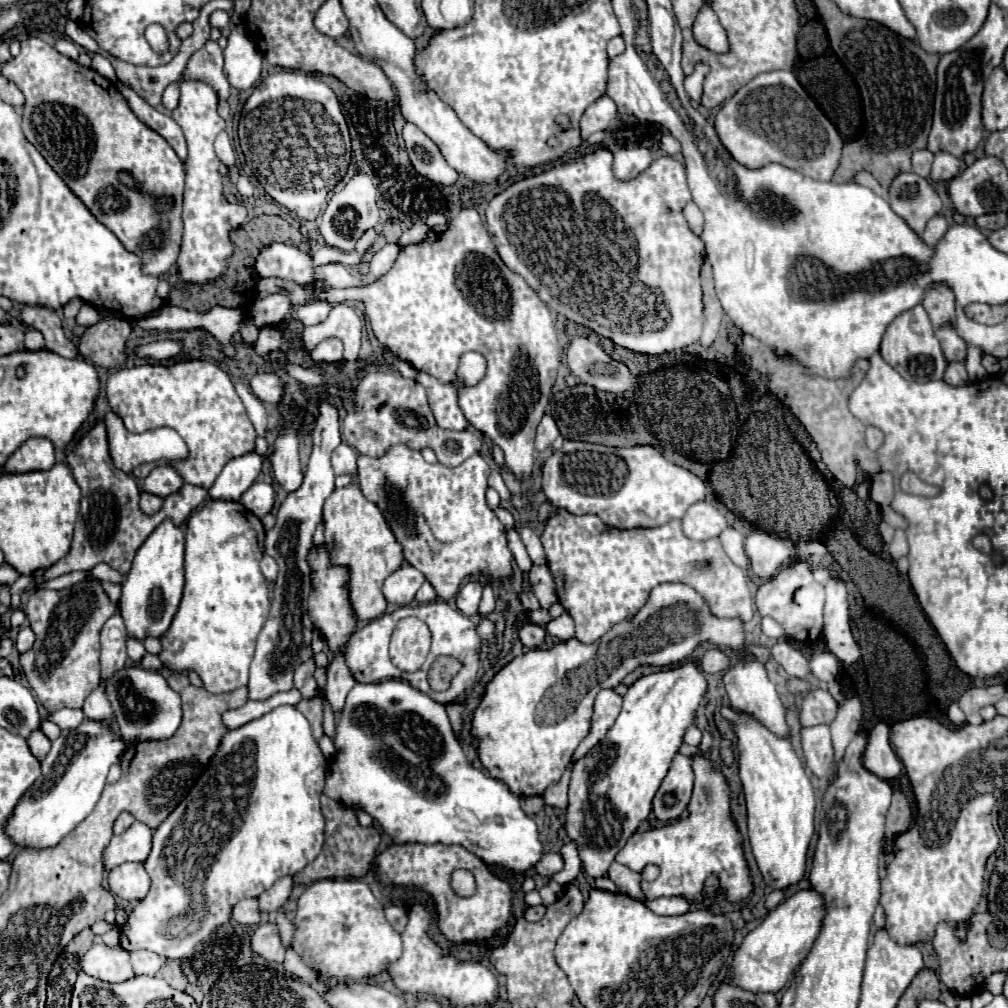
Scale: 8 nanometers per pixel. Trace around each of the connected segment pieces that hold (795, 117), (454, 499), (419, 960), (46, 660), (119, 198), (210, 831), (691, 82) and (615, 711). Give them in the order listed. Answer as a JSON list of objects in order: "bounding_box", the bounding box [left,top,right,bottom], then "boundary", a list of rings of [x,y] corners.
[{"bounding_box":[714,70,842,182],"boundary":[[[776,70],[750,80],[720,108],[714,128],[732,158],[746,168],[762,168],[778,162],[804,176],[828,182],[840,162],[842,138],[838,130],[792,72]]]},{"bounding_box":[358,444,512,600],"boundary":[[[406,444],[392,446],[380,458],[358,456],[358,486],[364,498],[380,508],[388,528],[402,546],[404,560],[426,576],[426,580],[442,600],[454,598],[462,582],[470,576],[482,574],[488,580],[500,584],[512,578],[512,552],[508,548],[506,528],[498,520],[494,510],[490,510],[486,504],[488,474],[490,466],[478,454],[456,468],[446,468],[438,462],[428,464],[418,450],[408,448]]]},{"bounding_box":[388,902,498,1006],"boundary":[[[412,902],[408,908],[408,924],[402,932],[404,954],[388,964],[388,974],[396,986],[396,990],[406,994],[434,994],[444,996],[456,1006],[484,1006],[496,1000],[498,984],[490,968],[482,962],[460,962],[456,956],[446,954],[430,936],[430,922],[434,914],[420,902]]]},{"bounding_box":[20,580,118,712],"boundary":[[[82,580],[64,590],[36,590],[26,614],[36,634],[32,650],[20,656],[24,674],[38,696],[38,702],[56,712],[62,708],[82,708],[86,696],[100,684],[100,628],[112,616],[118,614],[114,604],[104,592],[98,580]]]},{"bounding_box":[2,38,184,278],"boundary":[[[40,38],[24,40],[20,54],[2,66],[2,74],[26,96],[22,114],[22,132],[26,140],[44,156],[92,216],[102,222],[128,252],[142,260],[144,274],[156,278],[166,274],[174,266],[182,242],[184,170],[182,160],[176,156],[172,146],[134,116],[124,96],[110,80],[100,76],[96,70],[62,56]]]},{"bounding_box":[120,706,328,960],"boundary":[[[278,706],[262,718],[230,730],[204,776],[154,830],[152,852],[144,862],[152,886],[120,928],[120,946],[124,950],[150,950],[168,960],[192,958],[196,946],[212,930],[228,924],[232,908],[240,900],[258,898],[280,876],[296,874],[308,866],[324,846],[320,794],[326,768],[328,762],[312,738],[308,720],[294,706]]]},{"bounding_box":[684,63,709,104],"boundary":[[[697,63],[696,70],[694,70],[690,76],[686,76],[686,80],[684,80],[686,94],[688,94],[694,102],[698,102],[698,104],[700,104],[700,100],[702,100],[703,81],[708,73],[709,67],[707,65]]]},{"bounding_box":[574,688,622,760],"boundary":[[[604,688],[598,692],[596,704],[594,704],[592,732],[578,744],[574,752],[574,760],[580,760],[582,756],[586,756],[606,736],[606,732],[614,726],[620,714],[620,708],[622,708],[622,696],[616,694],[612,688]]]}]

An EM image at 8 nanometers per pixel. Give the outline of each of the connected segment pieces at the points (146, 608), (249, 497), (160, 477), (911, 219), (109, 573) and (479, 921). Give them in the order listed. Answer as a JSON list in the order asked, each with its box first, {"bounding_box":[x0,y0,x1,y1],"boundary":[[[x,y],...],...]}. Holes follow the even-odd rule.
[{"bounding_box":[120,520,184,642],"boundary":[[[164,520],[138,548],[132,570],[122,584],[120,616],[124,618],[128,636],[144,642],[144,638],[162,638],[172,624],[184,588],[184,532],[170,520]]]},{"bounding_box":[240,482,274,518],"boundary":[[[254,482],[240,498],[240,504],[248,508],[254,516],[264,518],[274,506],[274,490],[266,482]]]},{"bounding_box":[142,464,184,498],"boundary":[[[170,464],[158,466],[158,468],[152,470],[150,476],[142,482],[142,490],[152,492],[152,494],[162,496],[162,498],[166,498],[166,496],[178,492],[182,486],[184,486],[182,476],[180,476]]]},{"bounding_box":[888,172,942,236],"boundary":[[[900,172],[892,180],[888,186],[888,204],[918,236],[924,232],[926,222],[942,208],[942,200],[932,190],[928,180],[914,172]]]},{"bounding_box":[92,562,122,584],"boundary":[[[102,562],[102,564],[96,564],[96,566],[92,568],[92,576],[98,578],[98,580],[104,578],[104,580],[110,580],[110,582],[116,582],[116,584],[122,582],[122,576],[120,576],[112,566],[108,566],[108,564],[104,564],[104,562]]]},{"bounding_box":[376,844,510,940],"boundary":[[[392,844],[376,858],[378,878],[388,884],[416,884],[424,892],[434,898],[438,928],[448,940],[484,940],[490,938],[496,930],[500,930],[510,916],[510,886],[496,878],[480,858],[460,846],[444,846],[444,844]],[[456,870],[468,870],[474,874],[476,892],[468,898],[458,896],[452,890],[450,874]]]}]

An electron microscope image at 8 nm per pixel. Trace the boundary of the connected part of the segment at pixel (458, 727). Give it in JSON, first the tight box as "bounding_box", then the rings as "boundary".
{"bounding_box":[446,704,464,738],"boundary":[[[448,704],[446,706],[446,712],[448,712],[448,718],[450,718],[450,724],[456,732],[456,736],[460,738],[460,732],[462,732],[462,716],[464,716],[464,704]]]}

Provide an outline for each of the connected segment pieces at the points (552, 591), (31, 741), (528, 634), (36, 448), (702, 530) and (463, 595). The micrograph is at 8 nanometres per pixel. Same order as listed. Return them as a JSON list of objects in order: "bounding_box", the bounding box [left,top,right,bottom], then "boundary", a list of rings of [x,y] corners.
[{"bounding_box":[530,566,558,610],"boundary":[[[532,566],[530,582],[532,582],[532,590],[534,590],[536,598],[540,600],[540,606],[544,610],[550,610],[552,604],[558,602],[556,582],[554,582],[554,576],[552,576],[550,568],[548,566]]]},{"bounding_box":[28,730,50,762],"boundary":[[[36,730],[36,732],[32,732],[32,736],[28,736],[28,748],[42,762],[46,758],[46,754],[50,752],[50,740],[46,738],[44,732]]]},{"bounding_box":[518,622,544,648],"boundary":[[[520,622],[518,638],[526,648],[538,648],[544,642],[544,628],[534,622]]]},{"bounding_box":[4,438,54,472],"boundary":[[[28,438],[4,464],[8,472],[48,470],[54,466],[54,446],[48,438]]]},{"bounding_box":[682,500,726,540],"boundary":[[[706,500],[692,504],[682,518],[682,530],[692,540],[716,538],[724,528],[726,518]]]},{"bounding_box":[456,582,482,616],"boundary":[[[468,582],[456,596],[458,610],[466,616],[472,616],[472,612],[478,612],[480,596],[482,596],[482,586],[478,582]]]}]

